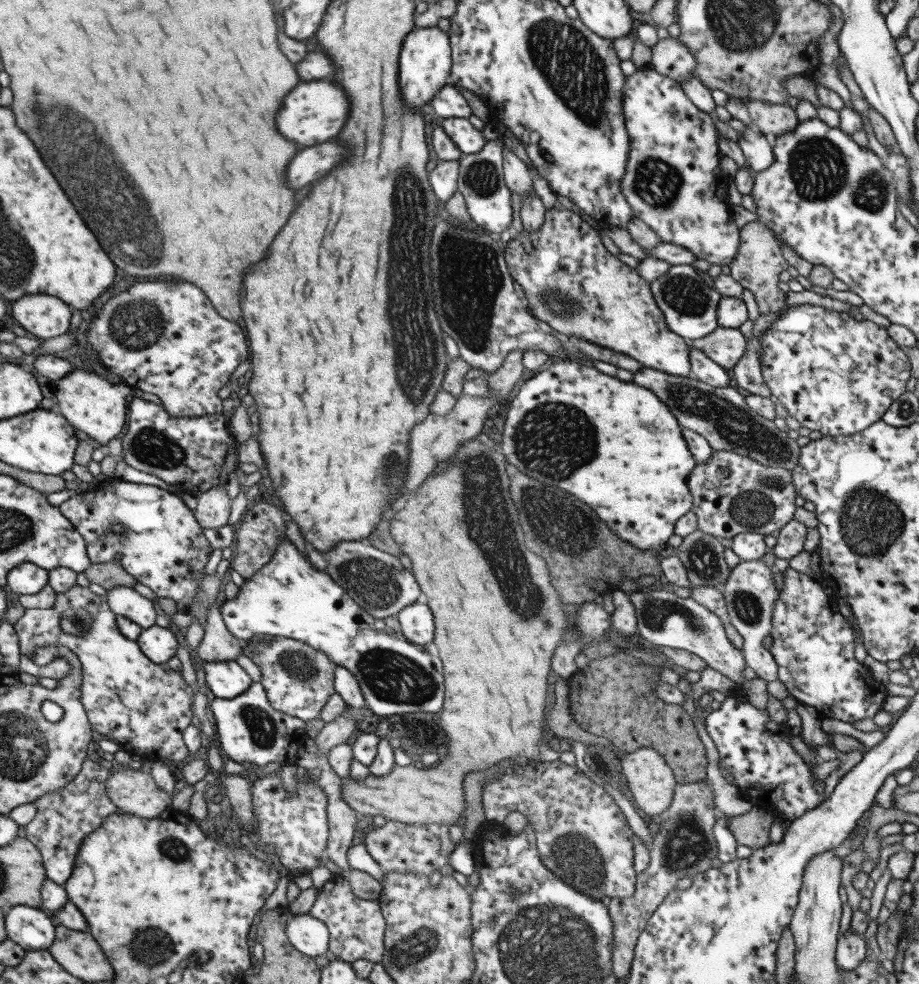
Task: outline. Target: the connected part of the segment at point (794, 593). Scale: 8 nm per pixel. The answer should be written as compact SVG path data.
M790 567L782 575L783 588L773 604L770 630L773 644L769 652L776 664L776 679L798 703L813 707L820 720L831 718L852 724L861 718L873 718L882 709L887 696L881 684L871 677L871 671L855 660L852 628L839 617L835 604L831 604L816 578Z

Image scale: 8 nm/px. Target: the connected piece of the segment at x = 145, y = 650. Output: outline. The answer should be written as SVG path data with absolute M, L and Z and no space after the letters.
M155 624L142 629L134 642L143 656L155 664L166 663L171 657L175 657L179 645L176 635Z

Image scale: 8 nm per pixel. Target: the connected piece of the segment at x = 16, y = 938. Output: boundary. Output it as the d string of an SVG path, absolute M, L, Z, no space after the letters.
M18 904L4 913L4 929L11 939L24 951L43 950L55 939L55 923L41 908Z

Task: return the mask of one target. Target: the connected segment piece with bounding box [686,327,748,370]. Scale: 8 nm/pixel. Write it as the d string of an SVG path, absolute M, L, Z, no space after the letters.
M717 327L703 338L686 341L689 347L700 350L715 364L727 370L743 356L748 341L739 329Z

